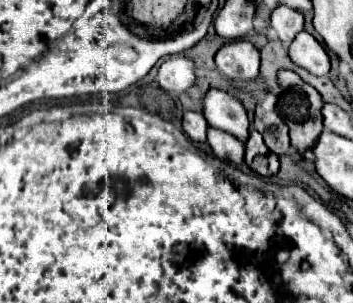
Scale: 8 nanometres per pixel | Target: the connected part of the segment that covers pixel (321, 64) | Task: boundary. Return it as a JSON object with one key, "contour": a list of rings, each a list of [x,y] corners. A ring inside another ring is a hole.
{"contour":[[[299,32],[295,36],[295,40],[289,46],[289,56],[295,64],[299,64],[301,68],[309,70],[315,76],[327,76],[331,64],[329,64],[329,54],[323,48],[323,44],[319,44],[315,40],[315,36],[311,36],[309,32]]]}

